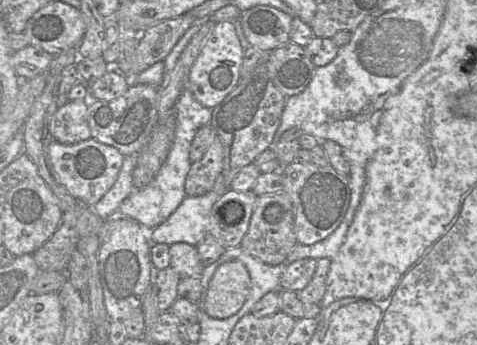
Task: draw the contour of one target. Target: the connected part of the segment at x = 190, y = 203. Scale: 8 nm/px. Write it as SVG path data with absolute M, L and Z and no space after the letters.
M219 174L210 192L196 197L186 196L167 220L154 229L146 229L150 242L199 244L208 235L213 205L229 188L223 175Z

